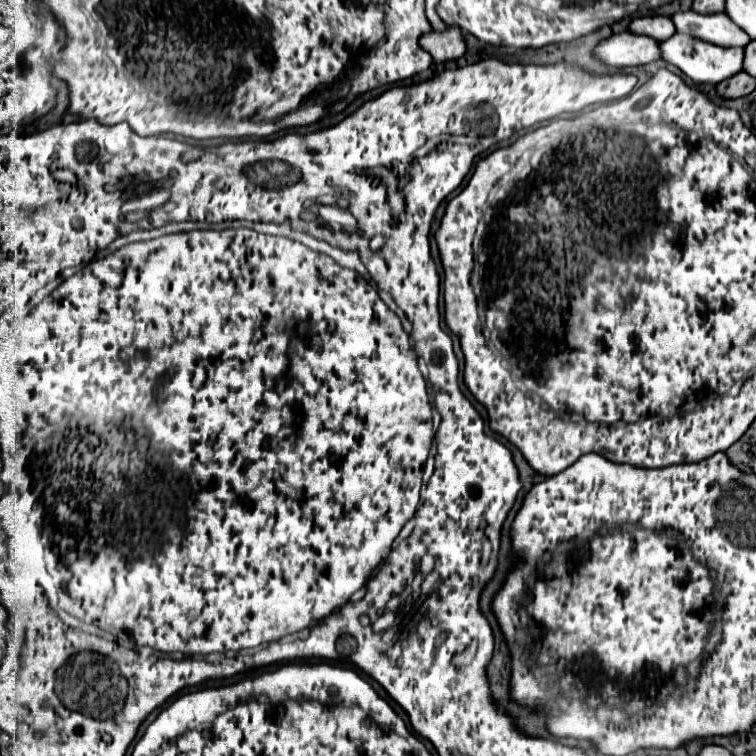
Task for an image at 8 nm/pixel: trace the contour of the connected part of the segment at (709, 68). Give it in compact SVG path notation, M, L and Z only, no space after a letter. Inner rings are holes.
M674 34L672 38L660 42L658 48L660 48L660 58L664 62L680 68L696 84L718 84L742 70L744 48L722 48L686 34Z

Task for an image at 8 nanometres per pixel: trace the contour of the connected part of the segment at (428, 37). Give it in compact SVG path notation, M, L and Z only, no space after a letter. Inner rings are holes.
M456 24L454 26L446 26L442 32L430 30L430 32L422 34L420 36L420 44L422 44L422 48L428 48L428 52L434 58L434 62L460 58L464 54L464 50L466 50L462 28L456 26Z

